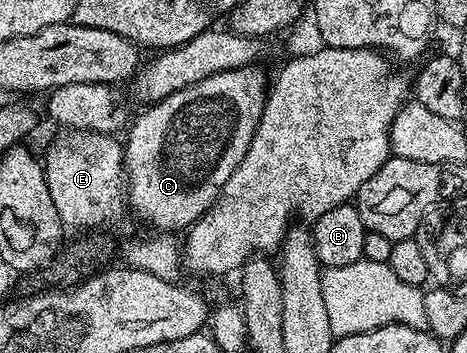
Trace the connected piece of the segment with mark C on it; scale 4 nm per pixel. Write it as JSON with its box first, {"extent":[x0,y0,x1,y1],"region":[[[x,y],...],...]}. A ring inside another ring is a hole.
{"extent":[123,64,266,230],"region":[[[251,64],[240,69],[220,70],[149,104],[149,109],[131,122],[128,141],[123,142],[126,201],[131,212],[133,209],[146,224],[153,225],[153,230],[187,230],[215,203],[226,187],[226,179],[234,175],[234,167],[242,163],[264,110],[266,81],[264,85],[264,73],[256,68]]]}

